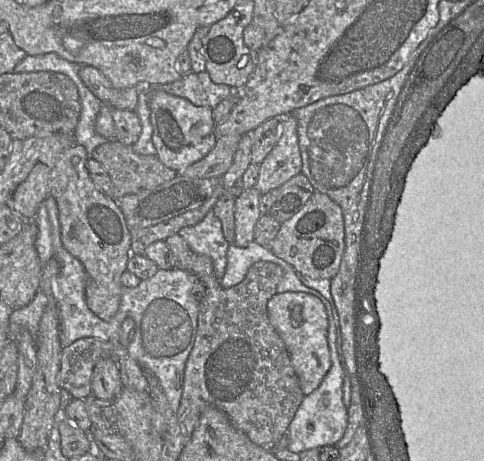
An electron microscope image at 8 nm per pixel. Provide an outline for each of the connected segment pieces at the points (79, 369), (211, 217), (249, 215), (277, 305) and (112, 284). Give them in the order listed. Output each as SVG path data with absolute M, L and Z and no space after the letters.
M127 317L122 323L118 338L113 341L101 341L96 338L81 338L62 349L58 384L62 389L62 408L70 399L86 399L92 395L92 376L97 362L104 358L124 358L128 355L128 346L135 333L135 322Z
M210 210L200 223L182 228L178 234L193 252L212 260L215 276L221 280L226 271L230 244L224 238L221 222L213 211Z
M255 187L244 190L235 201L235 240L237 247L247 247L254 241L254 227L261 216L259 204L263 194Z
M303 292L277 293L268 301L271 326L283 340L304 395L312 393L327 374L331 361L327 342L328 320L324 305L314 295Z
M78 143L66 148L51 170L48 195L57 203L63 247L84 266L86 303L96 316L109 321L120 305L121 275L127 270L131 255L131 237L117 201L98 190L92 182L86 168L88 158L86 149Z

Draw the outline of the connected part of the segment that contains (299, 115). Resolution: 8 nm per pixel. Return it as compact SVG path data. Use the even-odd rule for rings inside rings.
M406 64L400 71L398 71L396 74L394 74L392 77L385 79L381 82L363 87L358 90L354 90L352 92L348 92L345 94L340 94L340 95L334 95L334 96L329 96L326 98L323 98L321 100L318 100L312 104L309 104L307 106L304 106L302 108L298 108L294 110L292 114L298 122L298 138L299 138L299 148L301 152L301 158L302 158L302 169L301 173L307 177L315 191L323 193L327 196L329 196L334 202L336 202L342 209L342 216L344 219L344 243L345 243L345 248L344 248L344 253L341 258L340 262L340 267L337 272L337 274L331 279L331 284L330 284L330 292L332 295L332 298L334 300L334 304L336 307L337 311L334 311L333 317L334 321L336 324L336 349L337 349L337 354L339 358L339 362L342 368L342 373L343 377L350 377L351 378L351 372L354 369L354 355L353 355L353 297L354 297L354 279L355 279L355 273L356 273L356 266L357 266L357 255L358 255L358 245L360 242L360 231L361 231L361 226L362 226L362 219L363 219L363 214L364 214L364 209L366 205L366 199L367 199L367 192L368 192L368 187L369 187L369 182L371 178L371 172L373 168L373 163L375 159L375 155L379 146L379 142L381 140L382 133L385 129L385 126L390 119L390 116L393 112L394 106L397 102L398 96L401 92L404 79L407 75L407 73L410 71L411 67L413 65Z

